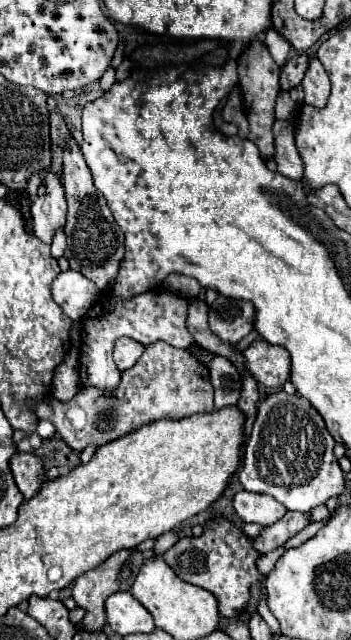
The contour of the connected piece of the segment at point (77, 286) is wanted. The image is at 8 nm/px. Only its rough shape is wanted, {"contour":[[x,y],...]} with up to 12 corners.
{"contour":[[72,269],[52,283],[52,299],[80,321],[98,297],[98,287]]}

